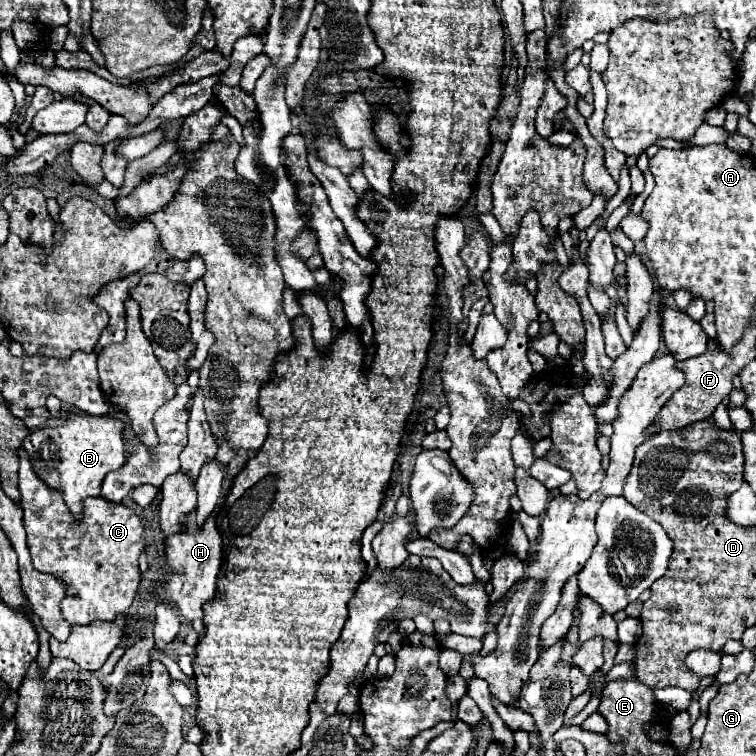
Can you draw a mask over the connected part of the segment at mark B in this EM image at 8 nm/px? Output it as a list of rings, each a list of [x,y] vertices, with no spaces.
[[[70,414],[68,420],[60,418],[50,428],[28,434],[22,446],[36,476],[48,488],[60,492],[68,510],[76,516],[76,520],[80,520],[84,500],[90,496],[100,496],[104,476],[112,470],[118,470],[126,460],[122,430],[124,424],[120,420],[112,420],[110,416]]]

